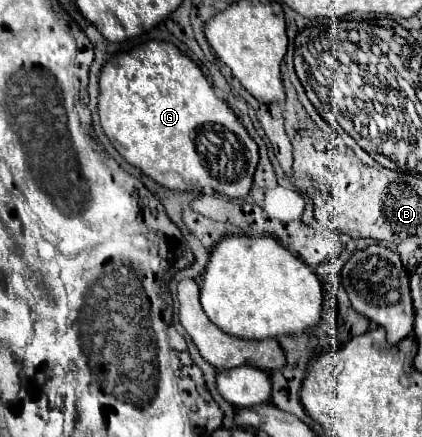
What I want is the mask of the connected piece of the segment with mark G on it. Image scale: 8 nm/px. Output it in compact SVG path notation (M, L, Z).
M152 40L128 52L113 55L101 67L101 73L99 73L99 91L101 91L99 93L99 117L101 117L103 133L113 143L113 147L121 153L121 157L127 163L131 163L133 167L141 169L141 173L145 173L147 177L151 177L159 185L163 185L167 189L173 189L173 191L187 191L189 193L189 191L201 191L203 187L211 187L213 191L223 193L223 195L233 197L233 199L243 199L249 193L249 189L253 185L253 173L255 173L255 167L257 167L257 161L259 161L257 143L249 137L249 133L245 131L245 127L241 125L241 121L235 117L235 113L229 109L229 105L215 95L213 87L209 85L209 81L205 79L205 75L201 73L201 69L187 55L183 55L173 43Z

